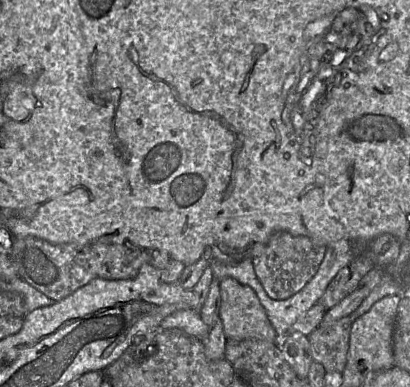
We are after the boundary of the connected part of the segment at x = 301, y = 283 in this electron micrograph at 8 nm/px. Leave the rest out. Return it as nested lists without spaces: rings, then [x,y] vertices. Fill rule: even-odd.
[[[281,231],[273,234],[267,244],[253,251],[257,278],[270,298],[285,300],[299,292],[315,276],[326,253],[325,246],[314,244],[306,236]]]

